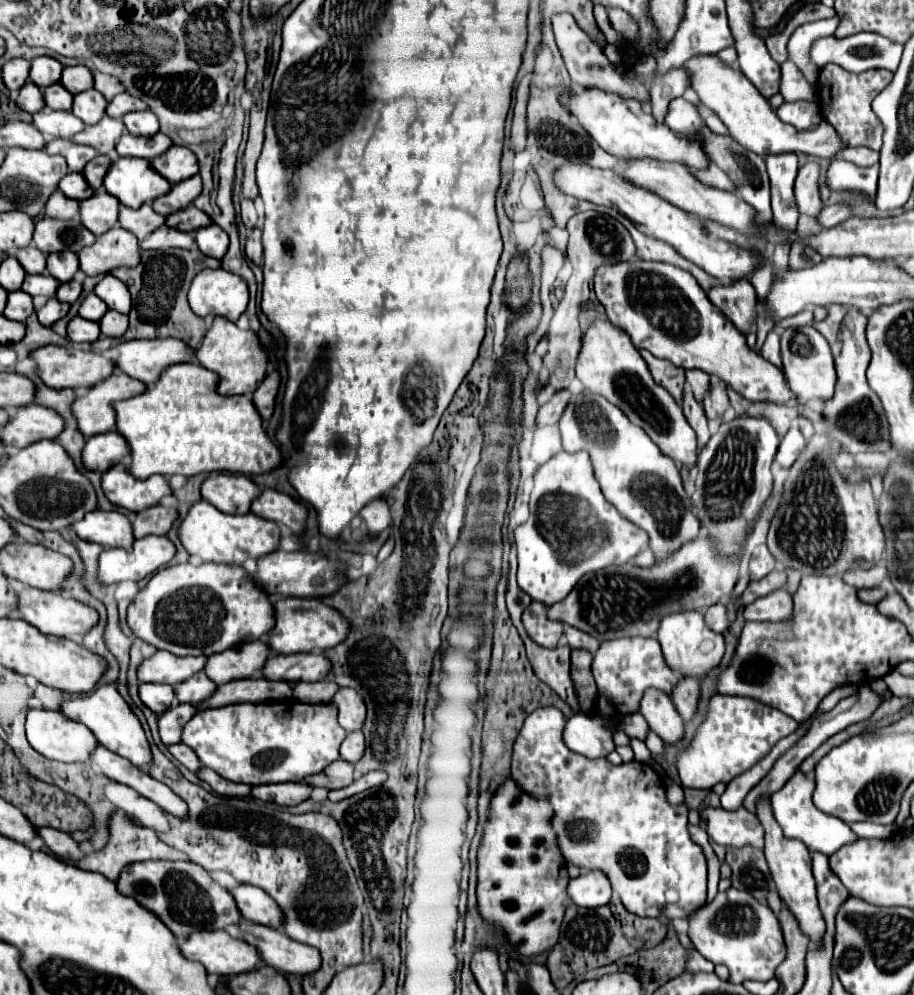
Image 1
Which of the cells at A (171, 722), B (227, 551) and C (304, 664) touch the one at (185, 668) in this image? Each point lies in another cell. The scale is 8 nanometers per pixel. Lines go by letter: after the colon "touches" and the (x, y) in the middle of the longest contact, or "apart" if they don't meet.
A: apart
B: apart
C: apart

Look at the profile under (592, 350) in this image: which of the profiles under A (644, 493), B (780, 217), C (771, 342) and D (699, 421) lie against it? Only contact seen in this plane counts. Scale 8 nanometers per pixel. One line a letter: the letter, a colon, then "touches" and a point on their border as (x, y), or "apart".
A: touches (634, 423)
B: apart
C: apart
D: touches (690, 425)

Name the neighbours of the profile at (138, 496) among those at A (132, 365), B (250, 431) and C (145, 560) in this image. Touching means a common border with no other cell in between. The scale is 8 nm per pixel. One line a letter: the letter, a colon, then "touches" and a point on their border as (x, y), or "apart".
A: apart
B: touches (143, 479)
C: apart

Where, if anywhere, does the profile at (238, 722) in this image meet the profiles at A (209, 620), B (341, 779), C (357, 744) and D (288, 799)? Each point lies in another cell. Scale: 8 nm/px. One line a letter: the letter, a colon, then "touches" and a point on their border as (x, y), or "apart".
A: apart
B: touches (322, 770)
C: touches (340, 745)
D: touches (277, 782)

